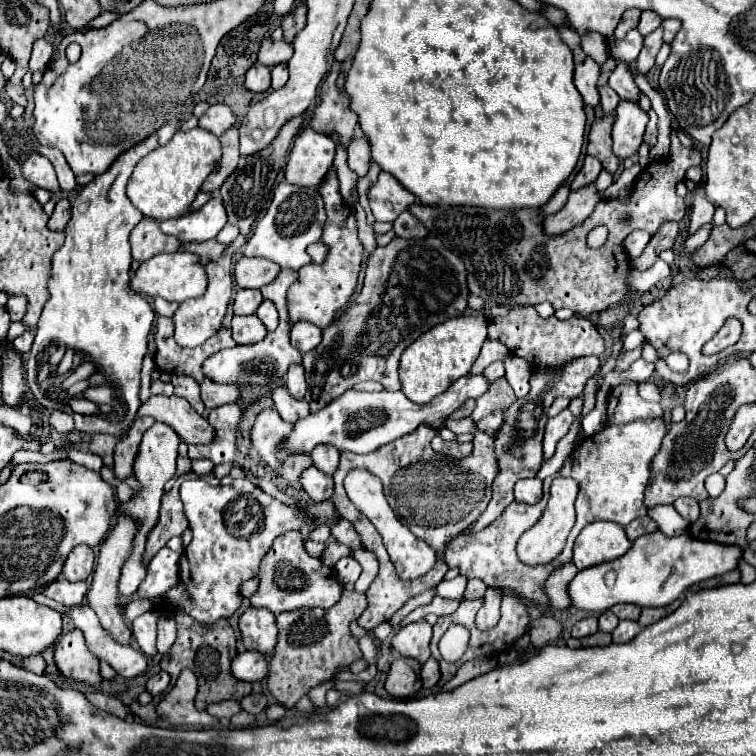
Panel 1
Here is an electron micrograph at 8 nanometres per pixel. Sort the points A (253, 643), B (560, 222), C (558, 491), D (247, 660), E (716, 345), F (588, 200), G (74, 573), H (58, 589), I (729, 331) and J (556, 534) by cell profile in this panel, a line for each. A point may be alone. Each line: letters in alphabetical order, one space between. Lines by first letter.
A
B F
C J
D
E I
G
H

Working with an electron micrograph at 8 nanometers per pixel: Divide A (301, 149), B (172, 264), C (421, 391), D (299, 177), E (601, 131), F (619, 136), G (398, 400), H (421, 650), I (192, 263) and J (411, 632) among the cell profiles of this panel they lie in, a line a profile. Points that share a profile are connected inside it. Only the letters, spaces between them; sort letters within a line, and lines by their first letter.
A D
B I
C
E
F
G
H J

